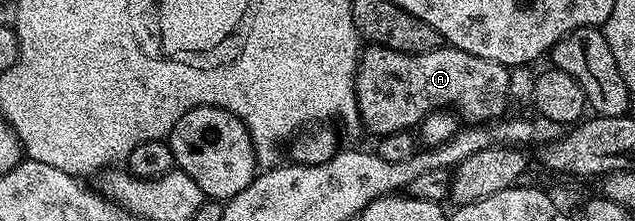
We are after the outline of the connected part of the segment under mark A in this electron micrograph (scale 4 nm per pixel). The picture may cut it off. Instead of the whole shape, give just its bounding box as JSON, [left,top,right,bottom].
[357,44,510,135]

